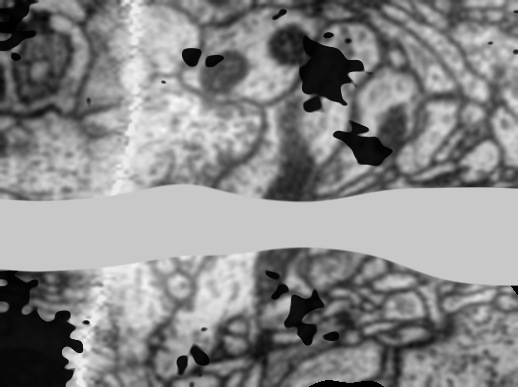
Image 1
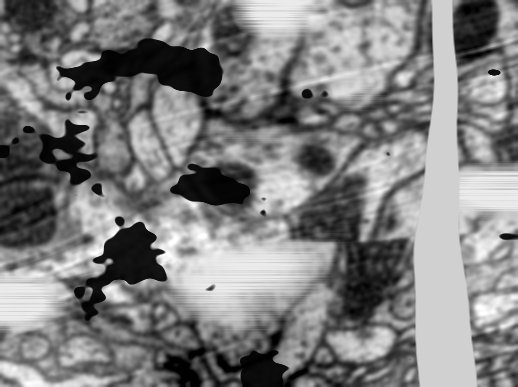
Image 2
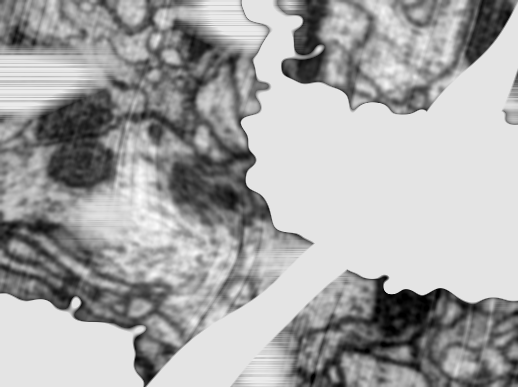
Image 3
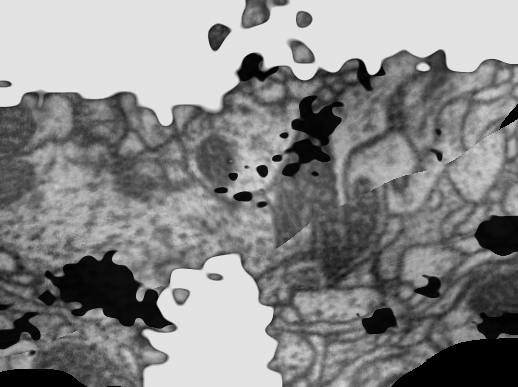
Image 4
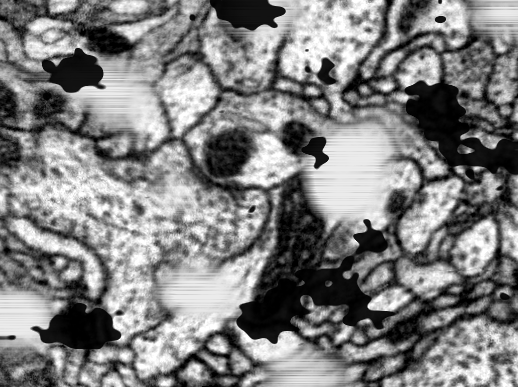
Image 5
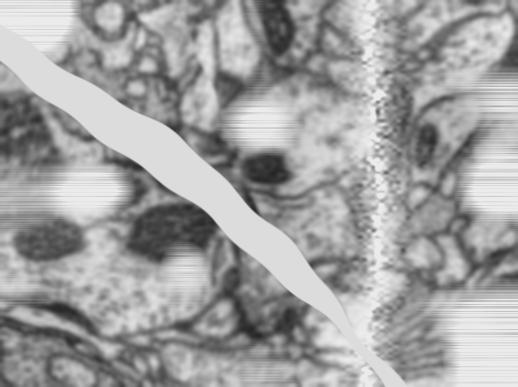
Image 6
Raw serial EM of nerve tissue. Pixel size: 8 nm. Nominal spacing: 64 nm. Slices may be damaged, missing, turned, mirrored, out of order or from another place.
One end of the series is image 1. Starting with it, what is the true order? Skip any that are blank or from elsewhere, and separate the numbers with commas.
1, 5, 2, 4, 3, 6

